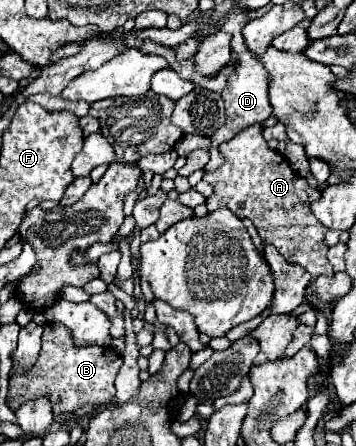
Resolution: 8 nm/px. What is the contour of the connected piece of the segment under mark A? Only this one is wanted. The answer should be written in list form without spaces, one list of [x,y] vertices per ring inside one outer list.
[[[260,125],[242,129],[230,141],[220,143],[218,149],[224,155],[224,165],[204,175],[204,181],[214,187],[214,193],[206,199],[208,211],[228,207],[240,219],[250,219],[260,239],[274,245],[288,261],[302,265],[312,275],[312,281],[320,275],[334,277],[334,269],[326,259],[328,245],[324,243],[328,227],[318,223],[310,211],[310,203],[320,199],[320,191],[310,187],[308,181],[292,169],[286,157],[268,147]]]

